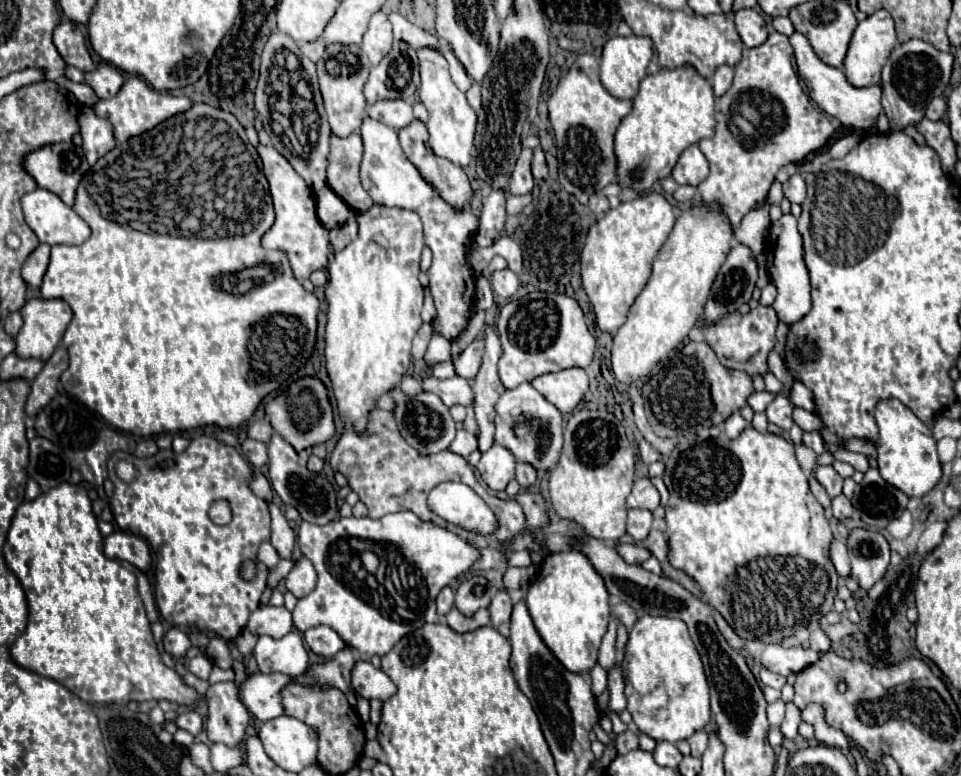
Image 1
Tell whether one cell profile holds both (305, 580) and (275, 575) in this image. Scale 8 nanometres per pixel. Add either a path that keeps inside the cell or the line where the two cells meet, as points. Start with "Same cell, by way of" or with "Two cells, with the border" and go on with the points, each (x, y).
Two cells, with the border (282, 582), (284, 578), (291, 572), (291, 569), (295, 566), (296, 559)

